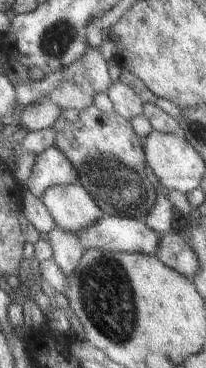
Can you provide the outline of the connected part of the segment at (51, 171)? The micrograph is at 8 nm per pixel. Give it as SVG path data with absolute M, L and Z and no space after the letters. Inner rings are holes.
M49 146L35 156L29 176L21 188L38 199L49 186L74 183L77 183L77 172L69 160L55 146Z

